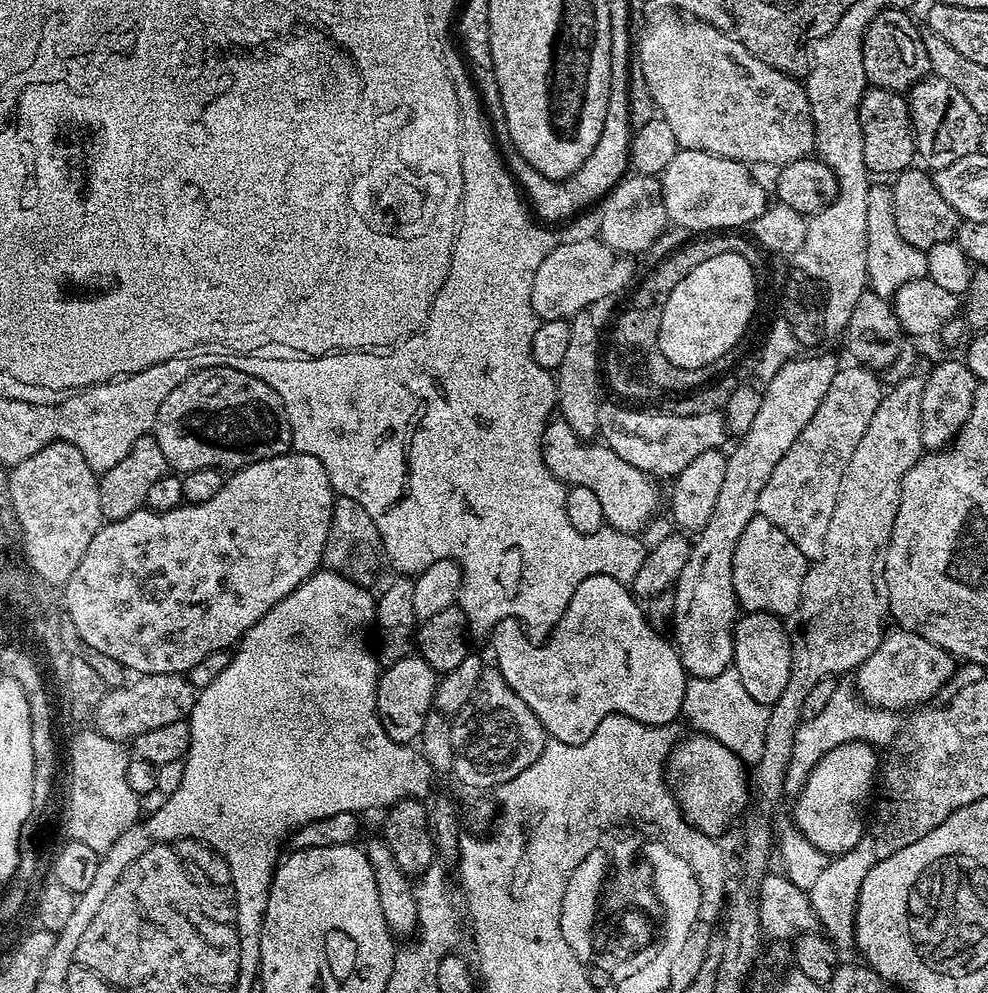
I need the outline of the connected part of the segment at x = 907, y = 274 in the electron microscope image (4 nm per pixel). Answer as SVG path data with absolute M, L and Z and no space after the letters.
M884 182L876 183L869 187L866 198L866 270L868 288L888 298L902 286L906 286L906 282L927 277L928 258L921 249L910 246L910 242L906 242L906 238L898 234L898 225L894 222L891 187Z

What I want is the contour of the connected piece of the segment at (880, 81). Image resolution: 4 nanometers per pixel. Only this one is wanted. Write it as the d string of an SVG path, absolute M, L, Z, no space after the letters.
M887 8L868 24L862 42L862 70L873 88L904 94L931 73L921 29L916 29L915 22L908 15L907 11L899 8Z

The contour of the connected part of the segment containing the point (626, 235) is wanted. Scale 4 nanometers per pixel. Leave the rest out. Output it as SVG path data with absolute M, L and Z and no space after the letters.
M631 173L620 180L604 198L600 210L599 239L623 256L635 256L650 249L670 222L661 200L659 177L640 173Z

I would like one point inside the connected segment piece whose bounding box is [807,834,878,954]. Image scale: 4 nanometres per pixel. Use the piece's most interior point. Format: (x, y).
(834, 895)

